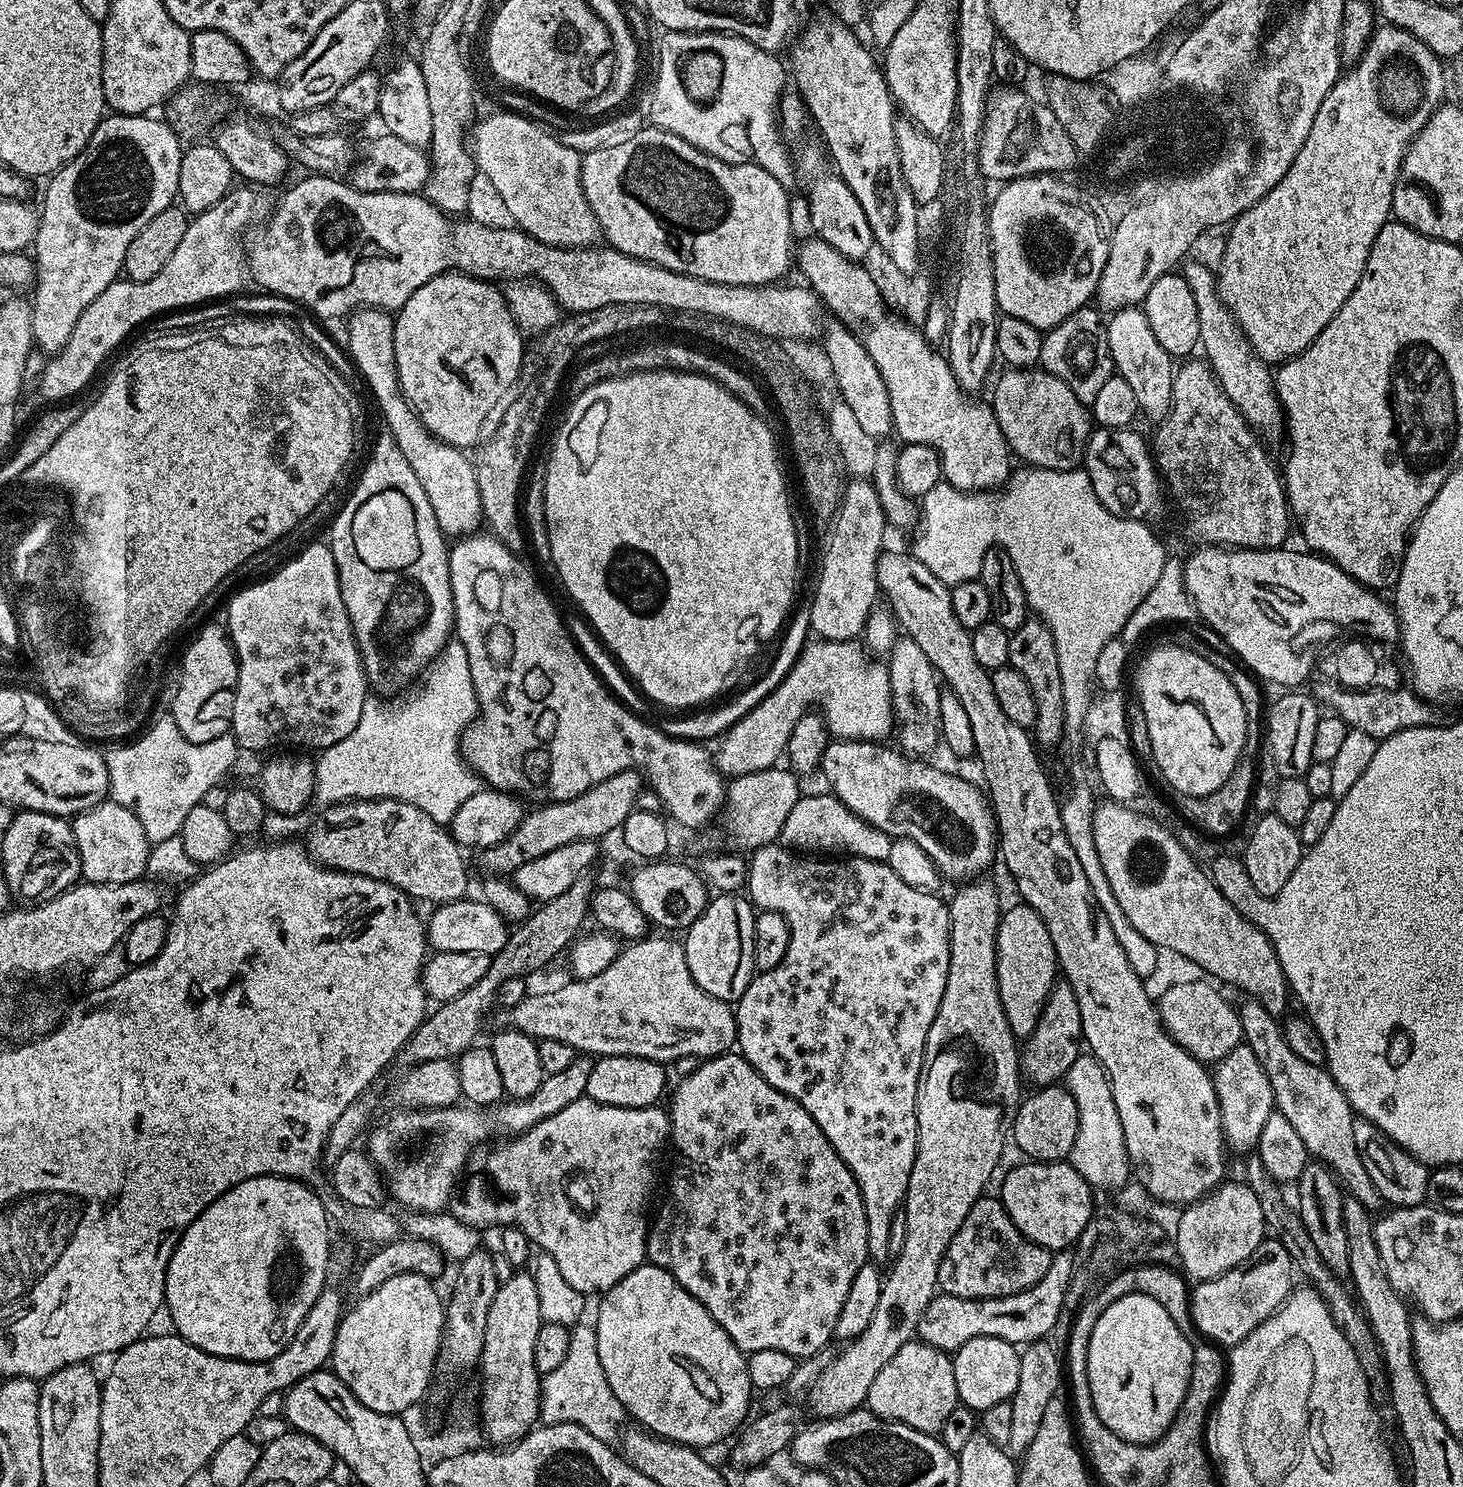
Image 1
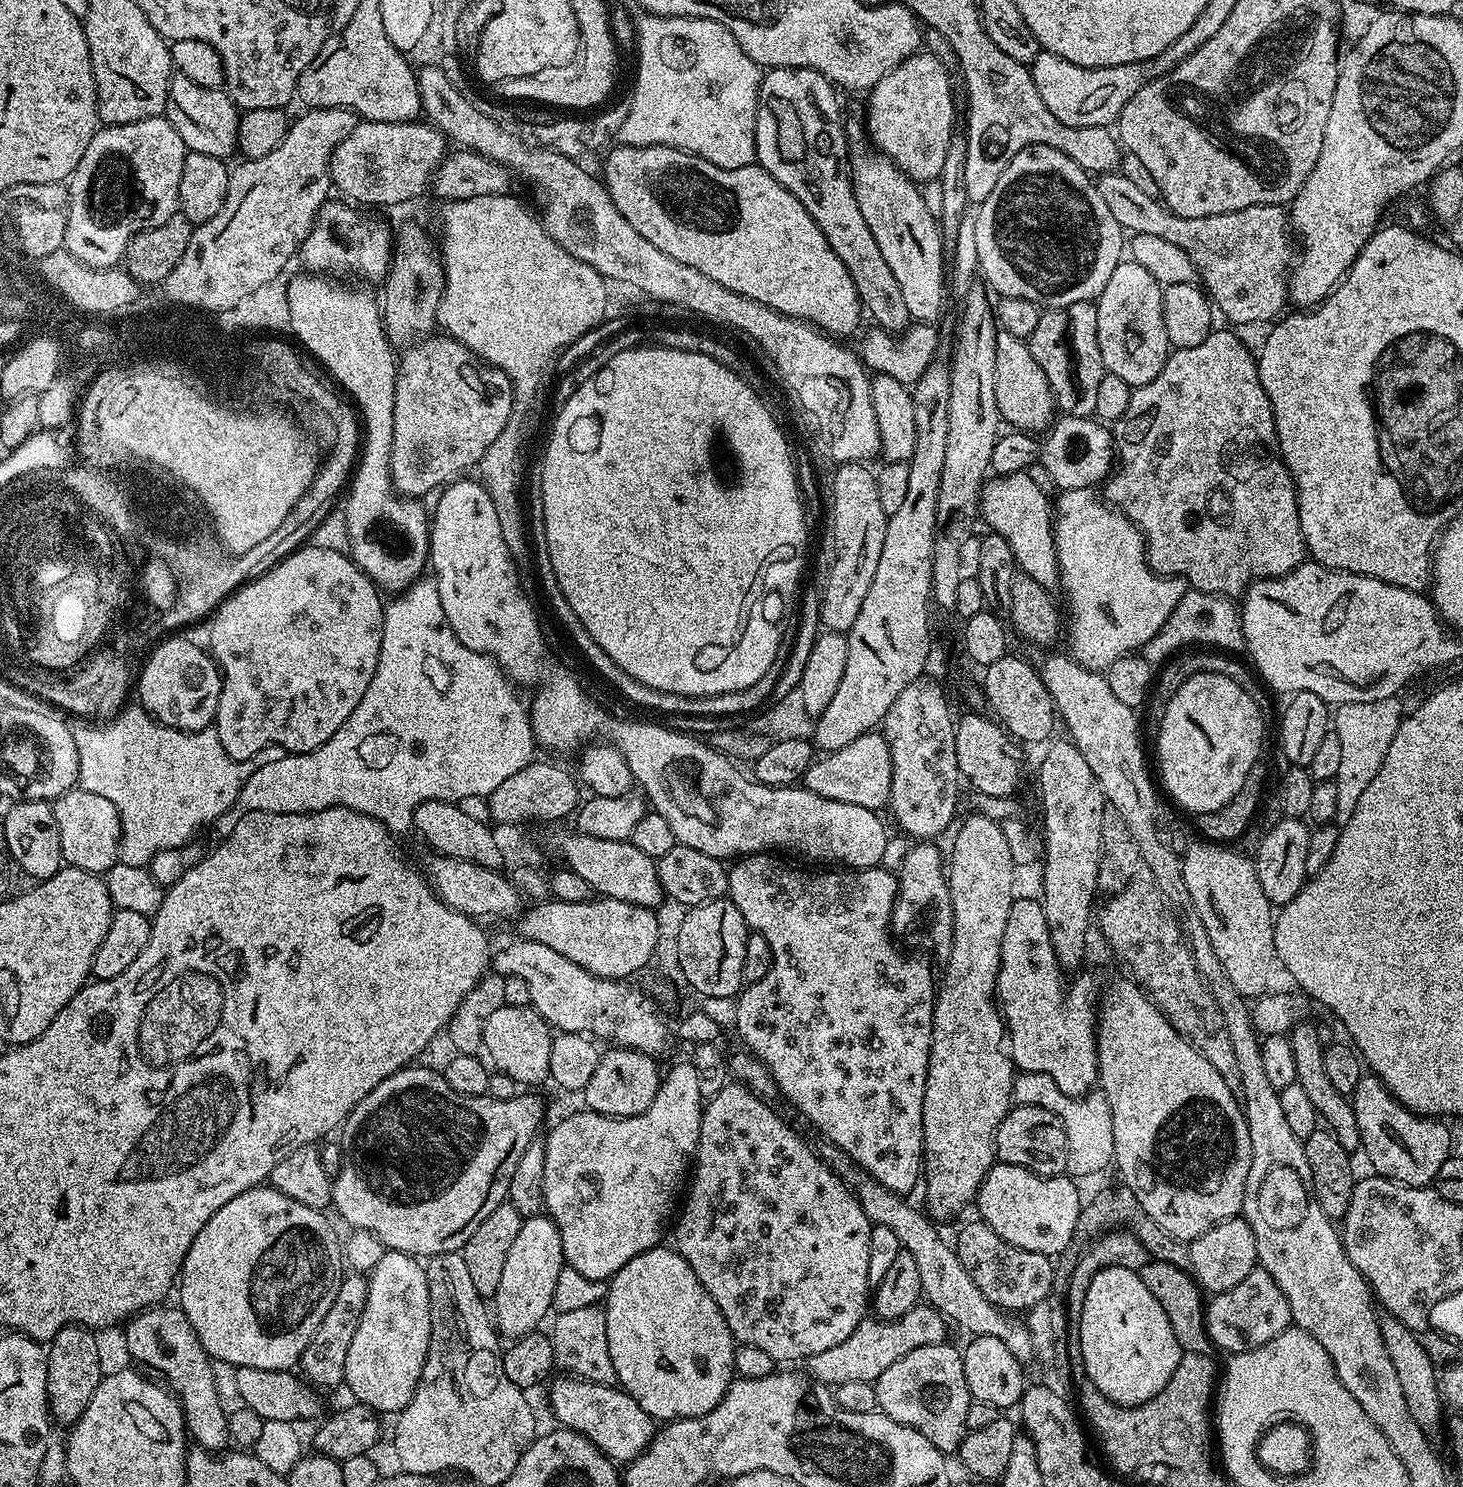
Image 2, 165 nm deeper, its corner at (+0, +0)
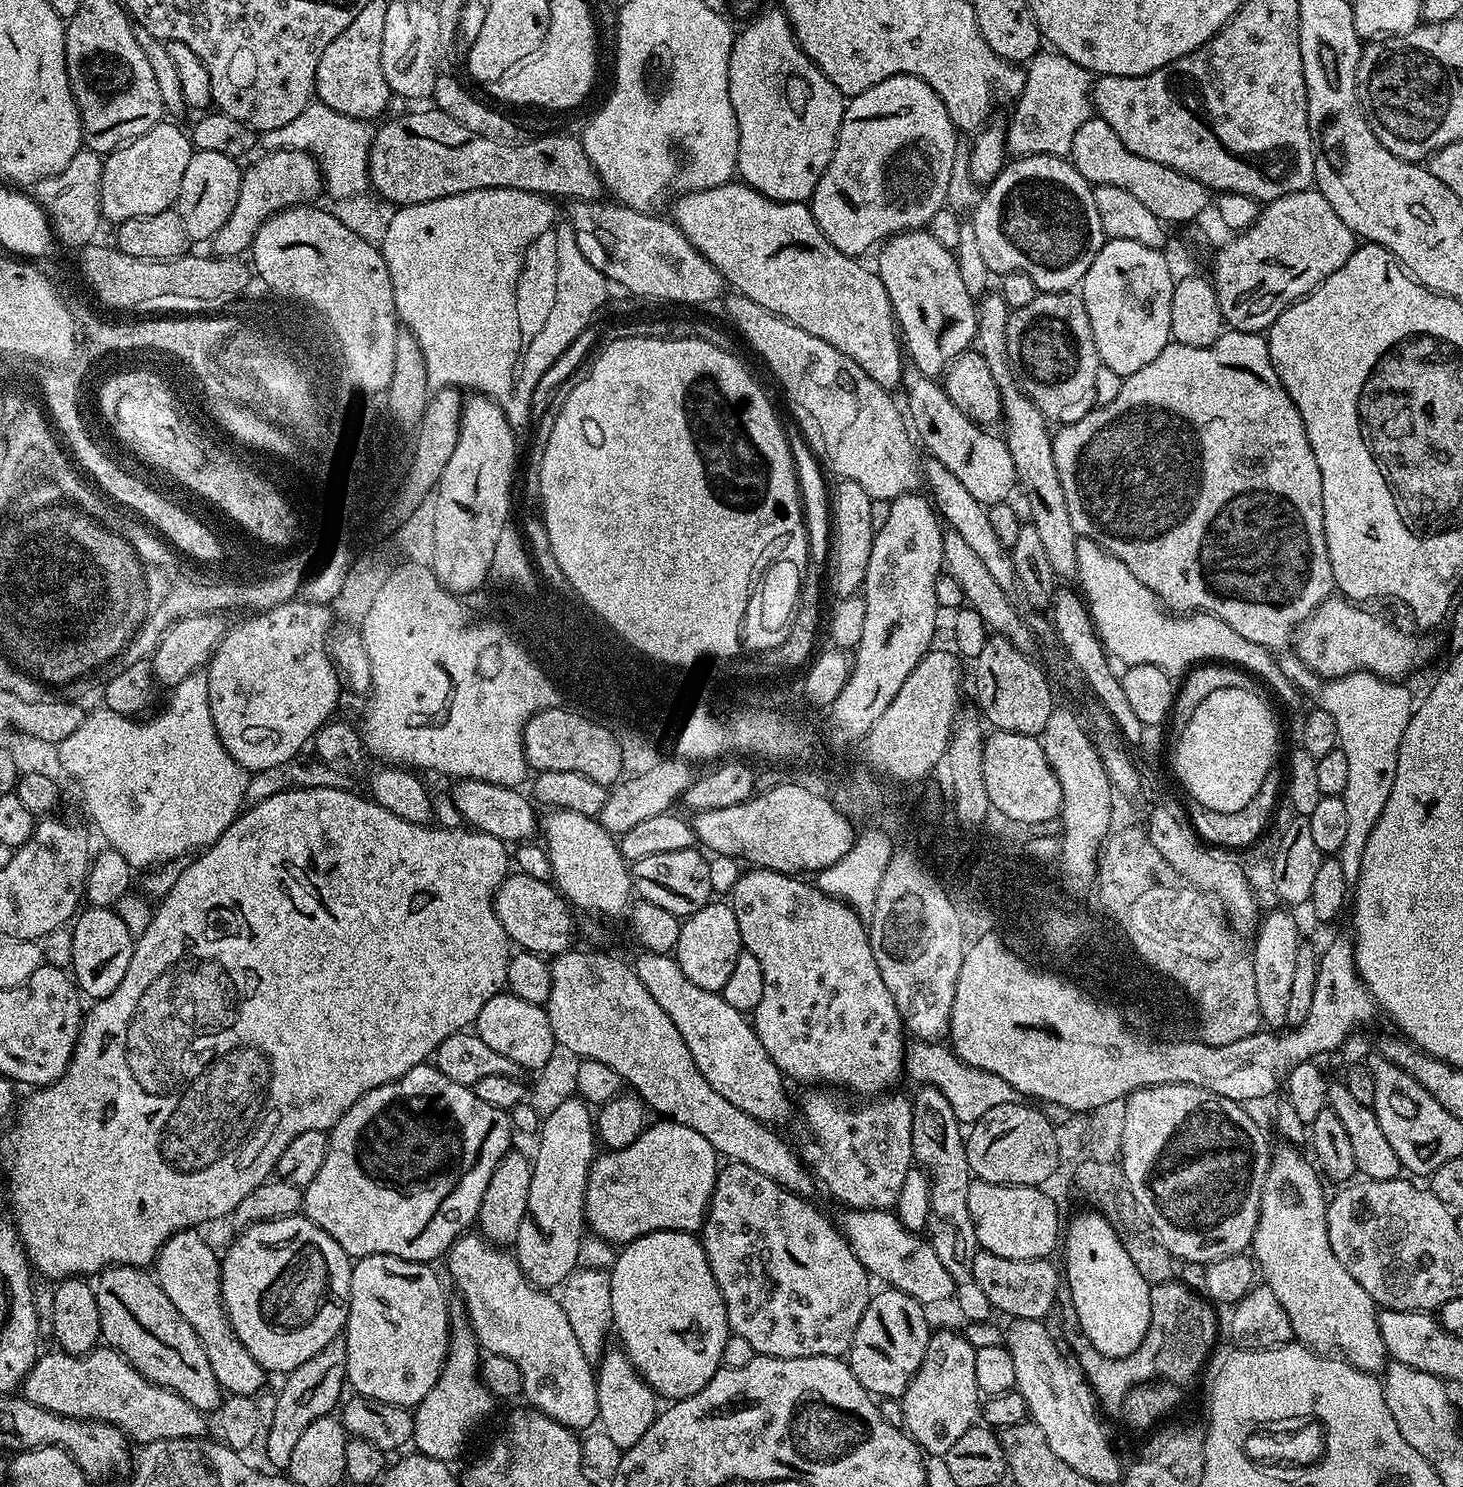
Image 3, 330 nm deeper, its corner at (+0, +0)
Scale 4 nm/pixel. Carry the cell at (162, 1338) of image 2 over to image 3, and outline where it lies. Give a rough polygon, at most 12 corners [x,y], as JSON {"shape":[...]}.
{"shape":[[145,1269],[95,1277],[100,1335],[200,1413],[222,1389]]}

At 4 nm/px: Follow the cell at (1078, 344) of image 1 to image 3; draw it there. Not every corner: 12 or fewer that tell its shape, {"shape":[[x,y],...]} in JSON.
{"shape":[[1083,295],[1011,313],[1020,386],[1045,420],[1097,407],[1102,365]]}

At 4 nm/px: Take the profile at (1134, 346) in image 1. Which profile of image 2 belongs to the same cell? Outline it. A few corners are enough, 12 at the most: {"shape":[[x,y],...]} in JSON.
{"shape":[[1125,259],[1095,301],[1105,369],[1162,374],[1164,288]]}

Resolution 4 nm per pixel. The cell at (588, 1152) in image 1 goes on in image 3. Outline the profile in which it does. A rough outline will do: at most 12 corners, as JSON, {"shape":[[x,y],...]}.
{"shape":[[667,1118],[588,1171],[613,1246],[704,1225],[718,1154]]}

